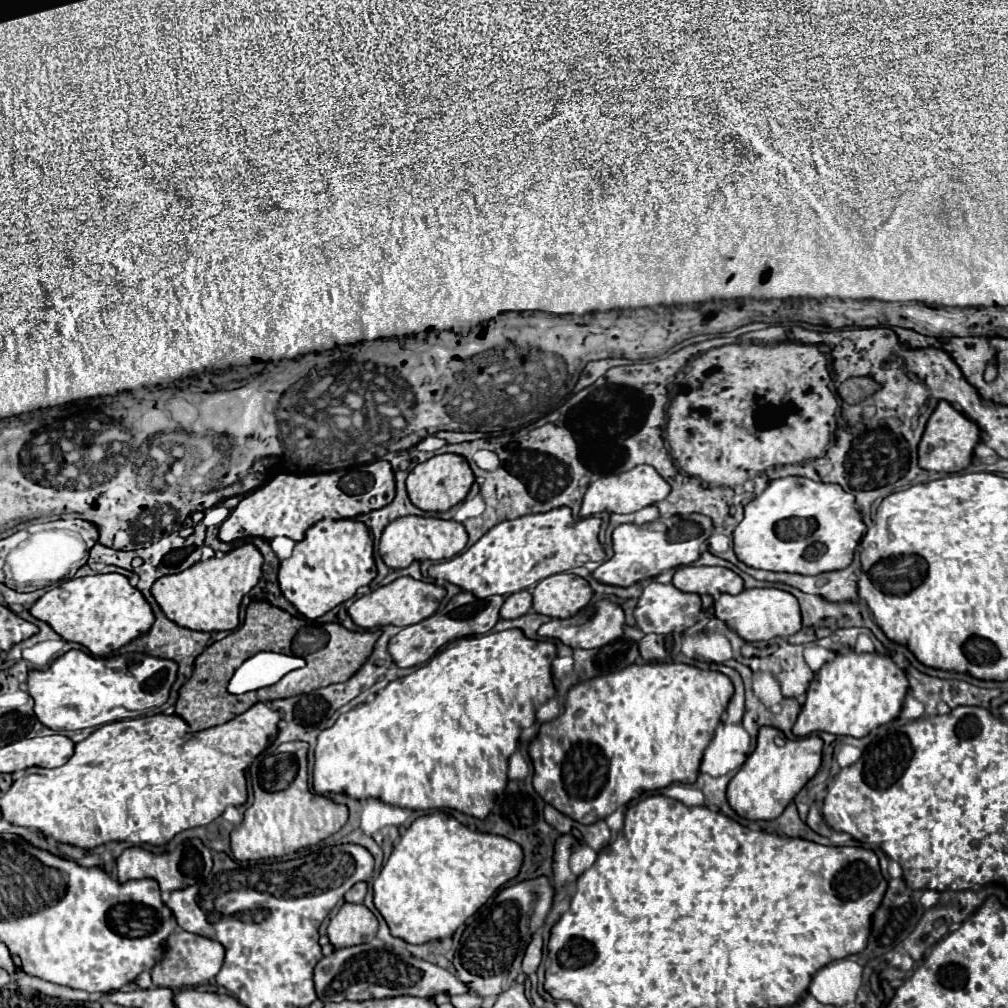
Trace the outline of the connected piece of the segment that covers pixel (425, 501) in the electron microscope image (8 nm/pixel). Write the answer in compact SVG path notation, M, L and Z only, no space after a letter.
M439 454L429 458L423 464L417 464L409 476L407 476L407 492L411 502L423 510L423 512L447 512L449 508L453 508L455 504L459 504L461 500L465 500L465 496L471 490L473 484L473 472L467 464L467 460L463 456L457 454Z

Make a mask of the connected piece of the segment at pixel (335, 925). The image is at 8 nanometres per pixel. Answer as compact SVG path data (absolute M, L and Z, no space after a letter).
M343 904L341 910L331 918L327 936L333 948L347 948L371 942L377 934L377 918L363 904Z

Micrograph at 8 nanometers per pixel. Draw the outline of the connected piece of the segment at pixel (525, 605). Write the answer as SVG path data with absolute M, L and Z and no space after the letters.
M527 590L515 592L501 606L501 618L505 618L505 620L521 618L523 614L527 614L531 610L531 606L533 606L533 600L531 600L531 594Z

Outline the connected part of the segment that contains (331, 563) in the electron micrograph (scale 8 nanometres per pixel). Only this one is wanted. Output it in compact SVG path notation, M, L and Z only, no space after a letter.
M323 518L313 524L301 542L295 544L291 558L281 562L279 586L283 596L309 620L317 620L335 606L353 598L359 588L369 586L377 576L373 560L373 534L359 520Z

